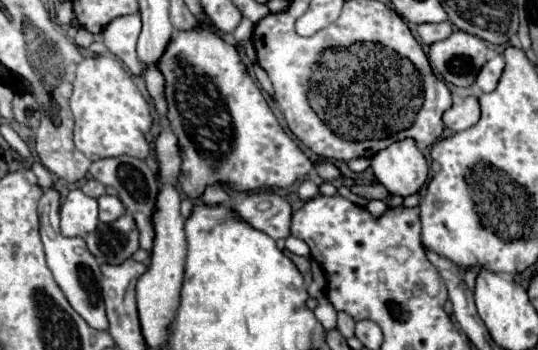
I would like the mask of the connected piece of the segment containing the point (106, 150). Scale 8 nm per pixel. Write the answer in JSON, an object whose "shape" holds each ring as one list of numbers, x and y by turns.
{"shape":[[96,55,78,65,70,109,74,113,74,145,90,161,122,155,142,161,148,157,150,145,146,143,144,133,152,127,150,107,140,89,134,85,130,73,116,57]]}

